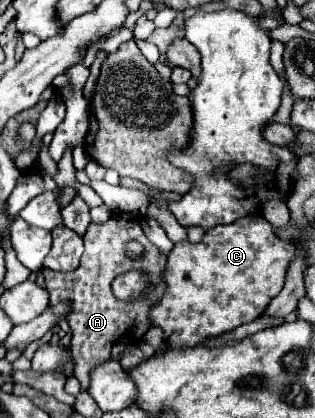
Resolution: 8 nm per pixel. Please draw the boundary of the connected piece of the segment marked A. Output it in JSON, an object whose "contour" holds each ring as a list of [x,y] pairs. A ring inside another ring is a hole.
{"contour":[[[121,212],[113,214],[103,224],[89,224],[85,236],[85,252],[81,256],[81,264],[73,272],[53,272],[43,268],[41,274],[45,276],[45,288],[51,296],[51,306],[59,302],[71,302],[71,314],[67,314],[67,322],[71,326],[73,338],[71,338],[71,352],[75,356],[75,378],[79,380],[83,392],[89,390],[89,374],[95,366],[109,362],[109,360],[121,360],[121,354],[129,350],[137,340],[141,340],[147,330],[151,328],[149,312],[155,306],[155,300],[149,302],[119,302],[111,292],[111,280],[131,268],[145,270],[151,274],[153,282],[165,284],[163,272],[167,264],[167,256],[161,254],[151,242],[147,242],[147,236],[143,234],[141,220],[135,216]],[[129,242],[139,242],[145,250],[139,258],[129,258],[125,252],[125,246]]]}

